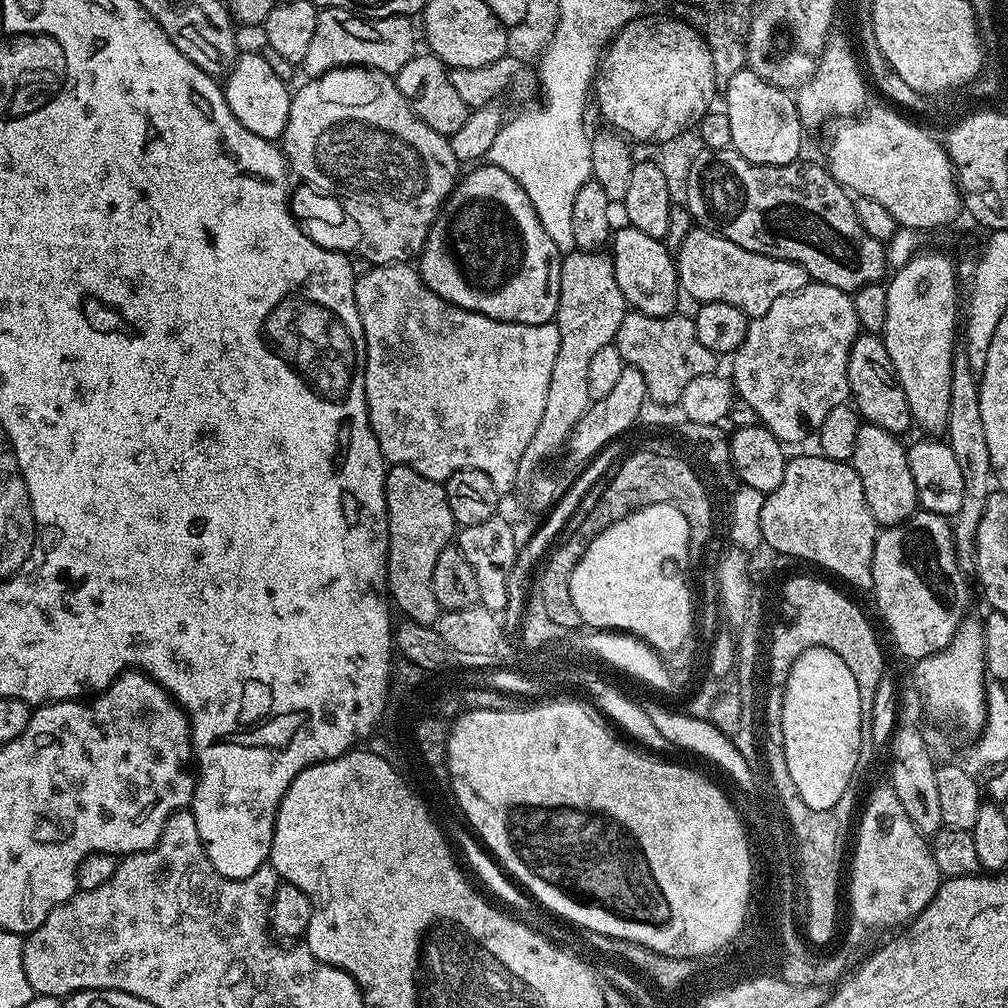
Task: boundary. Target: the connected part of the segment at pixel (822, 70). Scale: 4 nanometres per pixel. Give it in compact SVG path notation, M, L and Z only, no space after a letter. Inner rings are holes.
M833 35L824 45L824 53L816 63L812 77L795 89L794 99L801 124L811 126L811 124L820 124L823 120L855 117L865 111L866 105L869 103L869 101L867 102L867 87L869 88L869 85L866 83L866 76L862 71L862 64L857 53L855 56L848 49L848 44L842 37Z

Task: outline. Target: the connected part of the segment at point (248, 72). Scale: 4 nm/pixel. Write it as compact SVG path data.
M241 51L228 69L222 87L234 118L238 118L238 122L242 122L242 126L246 126L250 134L258 134L258 138L266 138L273 142L283 137L286 118L290 114L292 92L286 81L274 74L264 55L259 51Z

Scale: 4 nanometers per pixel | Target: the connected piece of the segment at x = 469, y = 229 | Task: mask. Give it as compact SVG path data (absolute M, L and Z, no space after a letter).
M487 162L473 168L473 172L465 176L463 173L457 179L426 234L424 249L418 257L420 277L446 302L495 320L515 324L555 321L562 253L550 242L550 234L546 234L530 198L526 198L526 190L506 170Z

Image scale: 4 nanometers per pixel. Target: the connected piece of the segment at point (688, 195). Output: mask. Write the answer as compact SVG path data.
M731 147L718 149L716 151L700 150L697 151L696 156L692 160L688 183L683 185L682 192L684 192L685 198L683 197L683 199L686 201L688 213L690 213L693 221L695 221L697 225L714 232L719 232L721 236L730 238L730 242L734 242L738 246L742 246L751 252L766 254L770 258L782 258L790 262L798 262L798 266L805 268L808 271L809 277L811 277L815 283L838 286L838 290L851 294L867 284L881 283L881 281L885 279L886 273L889 271L890 267L887 262L885 245L878 238L870 238L870 234L866 234L862 230L862 222L858 222L858 214L856 213L853 197L850 195L848 189L843 188L843 186L828 173L828 169L823 163L815 164L812 160L801 158L795 160L792 164L766 166L765 164L750 163L746 158L742 158L742 154L738 154Z

